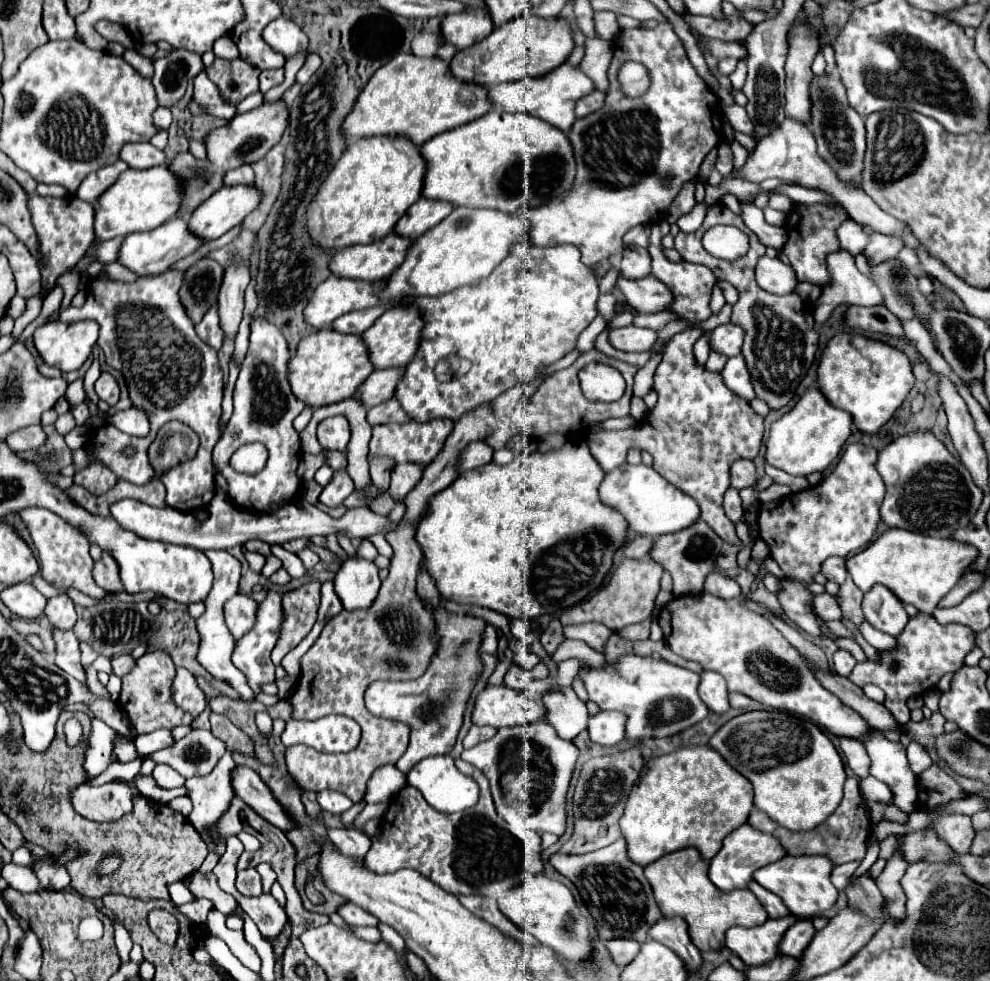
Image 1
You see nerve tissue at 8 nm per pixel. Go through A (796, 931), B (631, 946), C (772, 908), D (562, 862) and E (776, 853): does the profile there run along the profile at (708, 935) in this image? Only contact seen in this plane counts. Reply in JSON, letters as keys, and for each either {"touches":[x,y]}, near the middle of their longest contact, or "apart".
{"A":"apart","B":"apart","C":{"touches":[759,901]},"D":{"touches":[652,891]},"E":{"touches":[717,887]}}

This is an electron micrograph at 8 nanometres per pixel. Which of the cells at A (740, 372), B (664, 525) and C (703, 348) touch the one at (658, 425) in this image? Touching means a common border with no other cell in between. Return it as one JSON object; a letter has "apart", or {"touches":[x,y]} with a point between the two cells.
{"A":{"touches":[731,389]},"B":{"touches":[679,490]},"C":{"touches":[693,352]}}

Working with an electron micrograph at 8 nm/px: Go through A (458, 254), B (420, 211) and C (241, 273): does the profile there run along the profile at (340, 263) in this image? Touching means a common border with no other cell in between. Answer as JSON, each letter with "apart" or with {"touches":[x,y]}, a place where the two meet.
{"A":{"touches":[403,261]},"B":{"touches":[403,235]},"C":"apart"}

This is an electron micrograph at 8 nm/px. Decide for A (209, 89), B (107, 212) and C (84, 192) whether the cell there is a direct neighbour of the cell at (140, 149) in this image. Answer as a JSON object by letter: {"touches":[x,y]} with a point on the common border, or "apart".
{"A":"apart","B":{"touches":[146,168]},"C":{"touches":[124,162]}}

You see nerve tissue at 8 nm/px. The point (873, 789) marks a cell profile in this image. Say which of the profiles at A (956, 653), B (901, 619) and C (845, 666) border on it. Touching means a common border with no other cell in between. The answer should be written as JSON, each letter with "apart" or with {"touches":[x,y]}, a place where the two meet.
{"A":"apart","B":"apart","C":"apart"}

